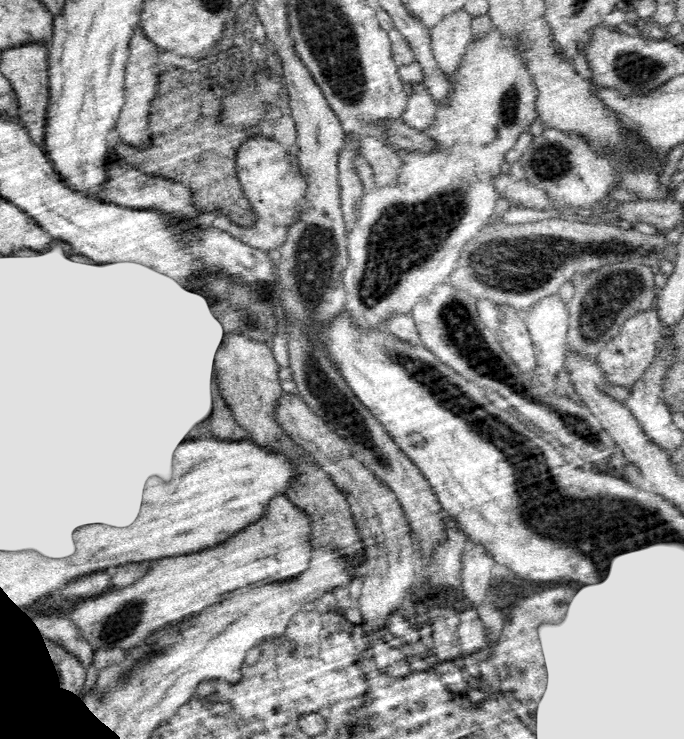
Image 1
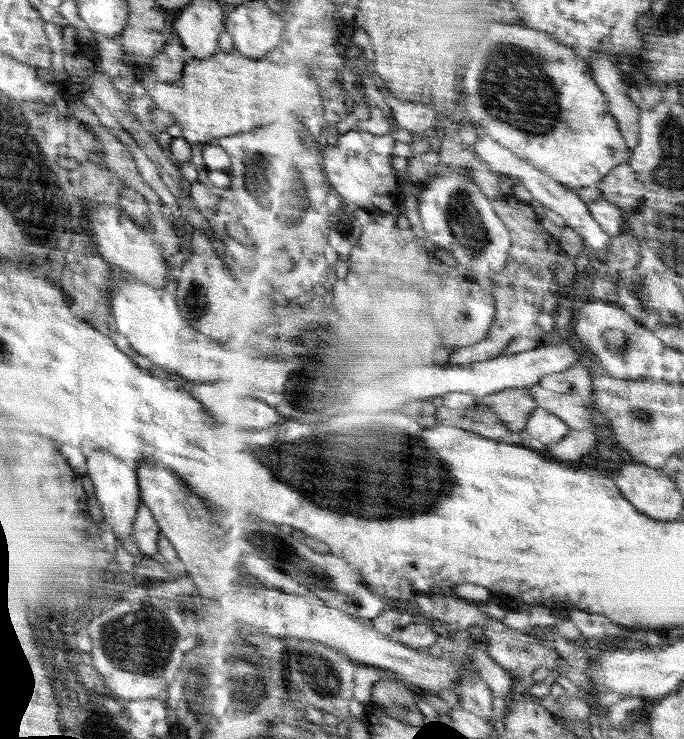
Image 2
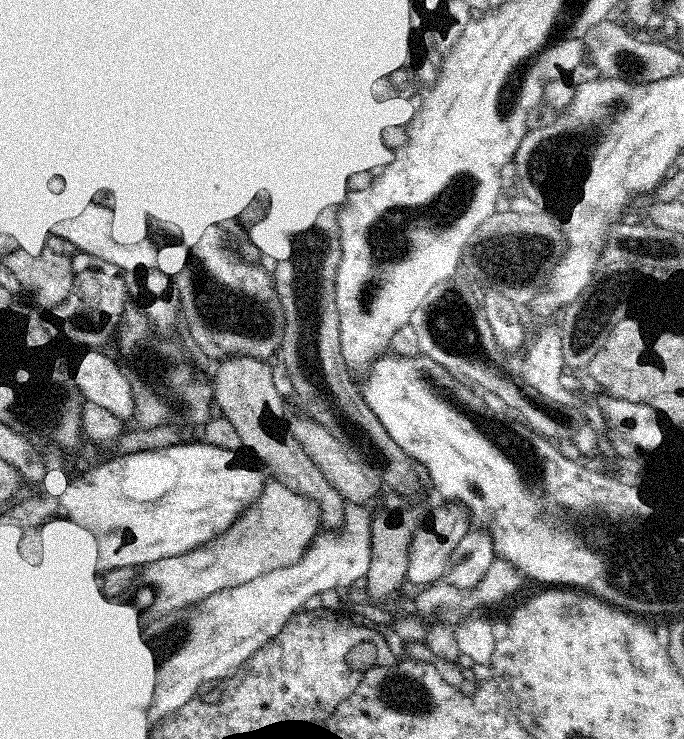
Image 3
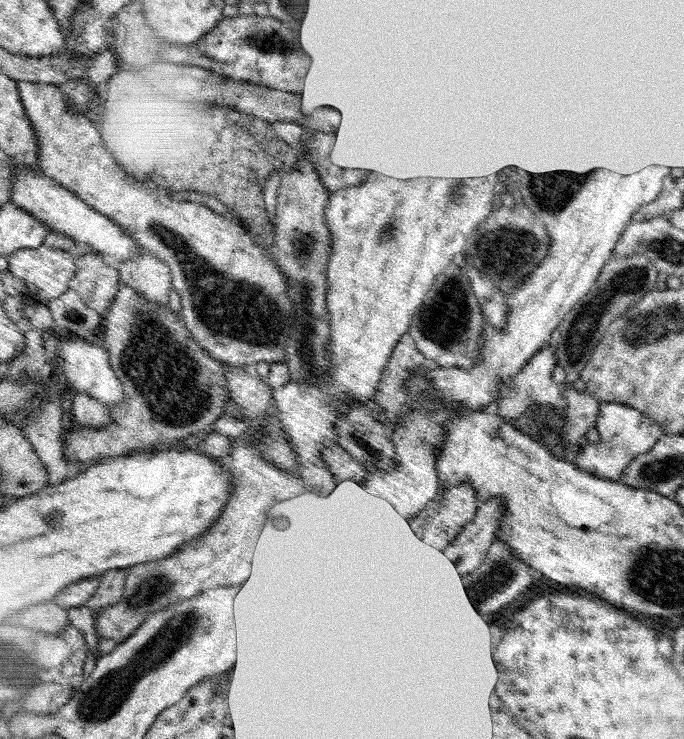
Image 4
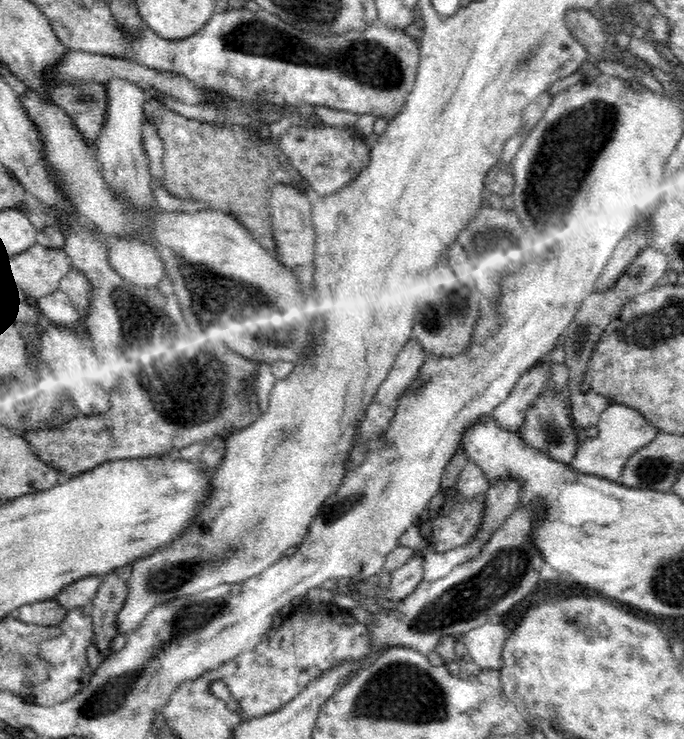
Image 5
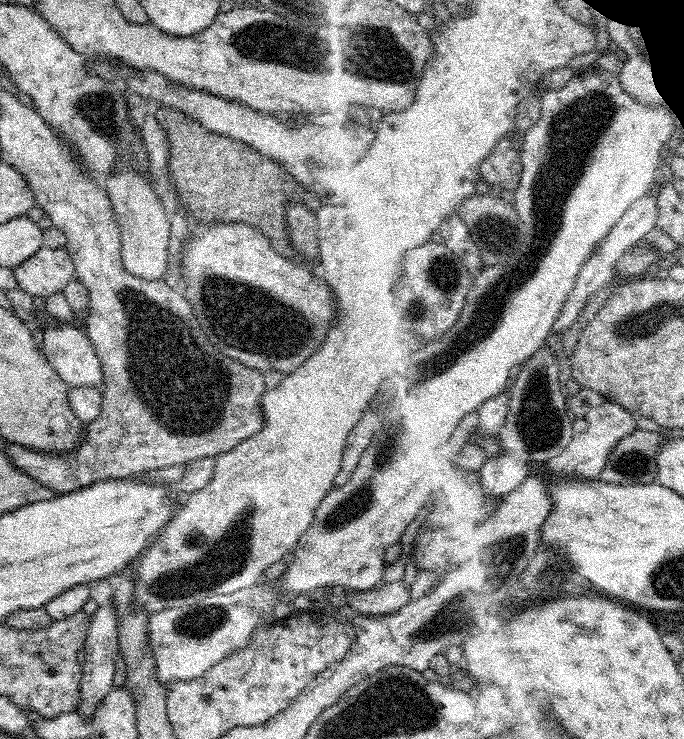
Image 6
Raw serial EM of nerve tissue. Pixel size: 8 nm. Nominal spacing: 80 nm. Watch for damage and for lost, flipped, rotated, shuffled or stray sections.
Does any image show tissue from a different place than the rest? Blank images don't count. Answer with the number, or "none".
2

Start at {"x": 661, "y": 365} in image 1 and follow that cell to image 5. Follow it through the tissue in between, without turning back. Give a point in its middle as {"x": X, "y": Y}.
{"x": 623, "y": 431}

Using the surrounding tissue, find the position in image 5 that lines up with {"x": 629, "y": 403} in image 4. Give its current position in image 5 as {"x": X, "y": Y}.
{"x": 635, "y": 401}

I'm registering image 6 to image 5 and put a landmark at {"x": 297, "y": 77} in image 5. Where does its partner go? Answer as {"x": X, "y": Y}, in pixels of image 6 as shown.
{"x": 307, "y": 83}

